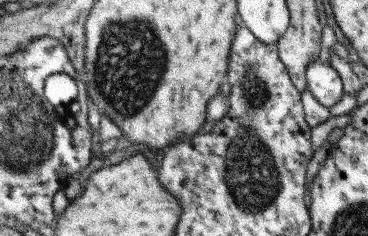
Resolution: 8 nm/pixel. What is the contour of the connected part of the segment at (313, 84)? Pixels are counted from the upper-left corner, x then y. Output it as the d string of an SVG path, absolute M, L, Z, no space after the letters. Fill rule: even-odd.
M318 58L306 65L305 81L310 94L326 108L338 102L342 95L343 86L337 72Z

